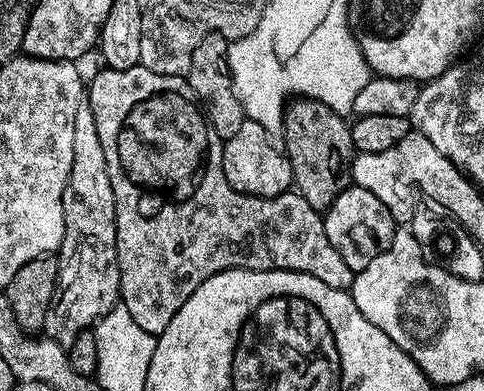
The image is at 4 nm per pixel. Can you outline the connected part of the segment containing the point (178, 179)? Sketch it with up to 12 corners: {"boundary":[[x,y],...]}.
{"boundary":[[187,77],[86,86],[119,301],[160,335],[224,270],[354,271],[301,194],[226,180]]}

